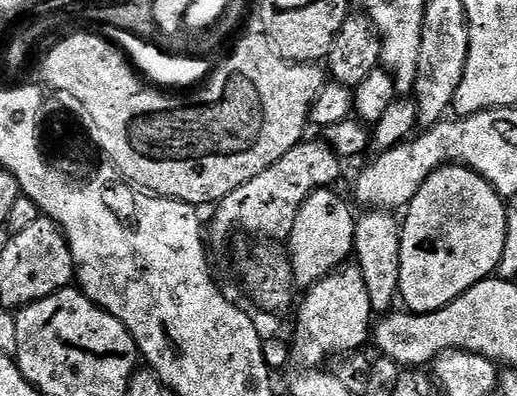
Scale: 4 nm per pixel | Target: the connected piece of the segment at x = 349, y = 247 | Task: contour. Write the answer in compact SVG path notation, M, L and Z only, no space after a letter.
M330 187L318 188L305 198L285 244L285 251L291 258L293 278L300 289L306 290L321 282L330 272L344 267L352 259L356 219L356 213L351 213L350 206Z

